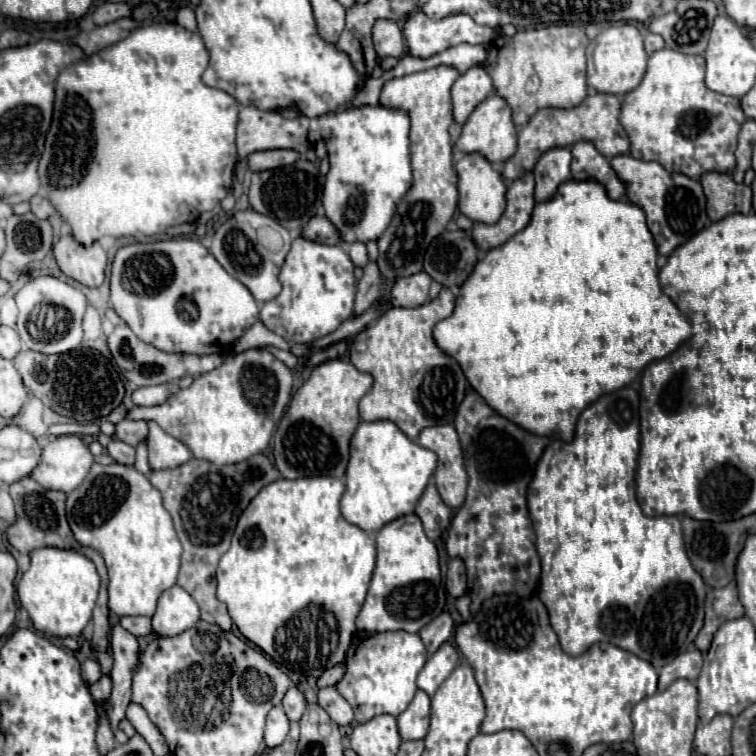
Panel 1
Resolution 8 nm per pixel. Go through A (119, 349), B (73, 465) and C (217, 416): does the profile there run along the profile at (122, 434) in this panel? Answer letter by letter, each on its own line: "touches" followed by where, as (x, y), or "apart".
A: apart
B: apart
C: touches (137, 419)

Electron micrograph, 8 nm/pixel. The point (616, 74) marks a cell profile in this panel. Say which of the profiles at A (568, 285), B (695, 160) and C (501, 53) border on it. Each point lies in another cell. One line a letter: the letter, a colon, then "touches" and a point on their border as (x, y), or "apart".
A: apart
B: touches (640, 79)
C: touches (585, 65)

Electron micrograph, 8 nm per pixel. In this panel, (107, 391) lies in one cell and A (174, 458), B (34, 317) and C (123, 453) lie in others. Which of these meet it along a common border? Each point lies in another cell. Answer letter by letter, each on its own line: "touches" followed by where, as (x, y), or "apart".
A: apart
B: touches (55, 354)
C: apart

